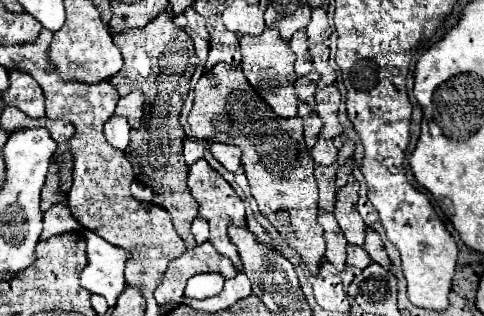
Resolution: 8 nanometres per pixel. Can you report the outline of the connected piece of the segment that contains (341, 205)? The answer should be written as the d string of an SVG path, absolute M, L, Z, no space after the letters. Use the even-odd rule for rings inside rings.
M348 182L344 188L338 190L336 194L336 208L334 208L334 216L346 236L346 240L350 244L362 246L364 244L364 232L366 232L366 224L362 220L362 216L356 210L356 200L358 200L358 182Z

